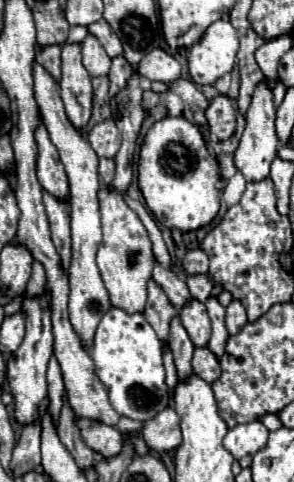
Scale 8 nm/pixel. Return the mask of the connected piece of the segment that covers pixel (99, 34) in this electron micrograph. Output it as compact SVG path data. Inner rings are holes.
M100 19L92 25L88 25L88 31L102 43L102 47L106 49L106 53L110 57L116 57L116 55L122 55L122 45L120 45L120 39L116 37L116 33L112 31L112 27L106 23L106 19Z

